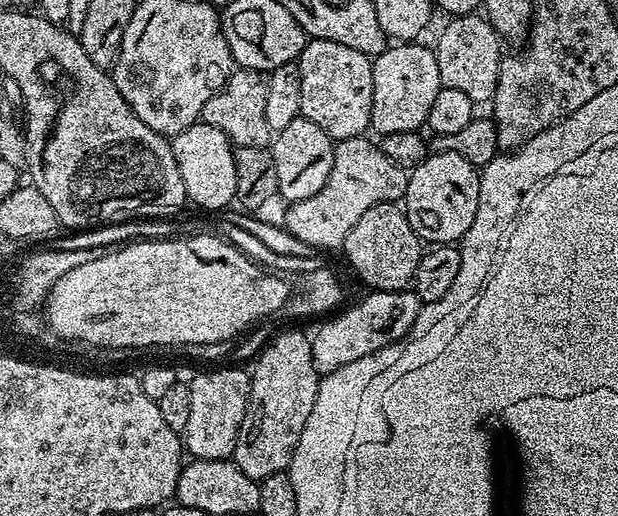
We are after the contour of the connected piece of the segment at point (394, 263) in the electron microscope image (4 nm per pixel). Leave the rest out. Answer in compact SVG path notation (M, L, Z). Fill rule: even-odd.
M391 202L377 204L365 212L356 226L348 230L348 238L344 238L341 251L346 252L351 270L367 284L367 289L376 292L405 292L414 283L424 244L412 230L403 205Z

